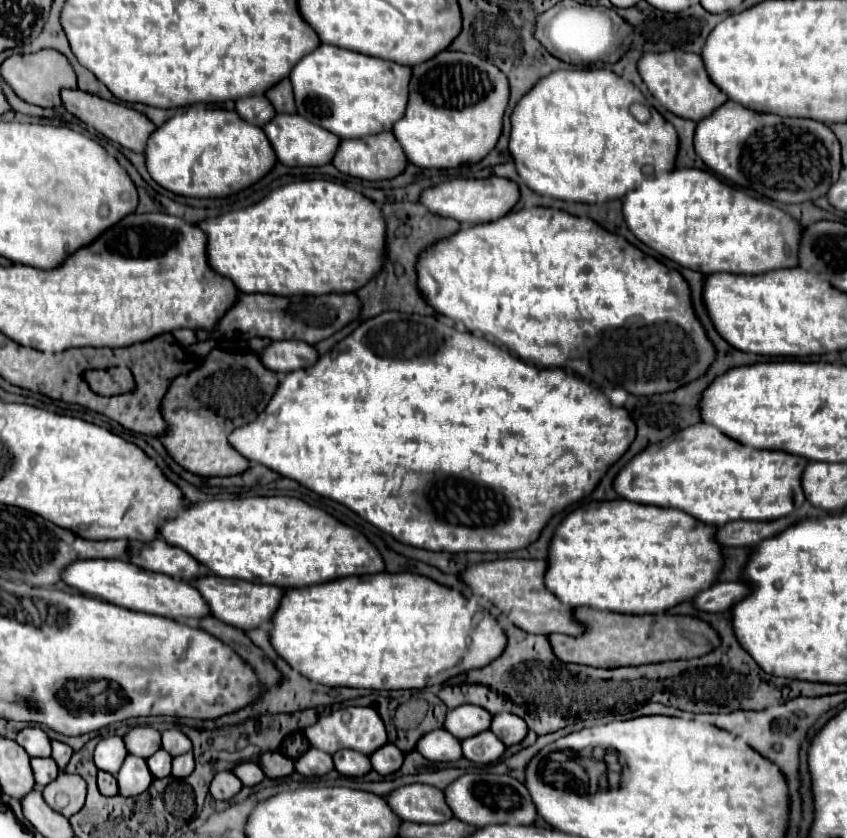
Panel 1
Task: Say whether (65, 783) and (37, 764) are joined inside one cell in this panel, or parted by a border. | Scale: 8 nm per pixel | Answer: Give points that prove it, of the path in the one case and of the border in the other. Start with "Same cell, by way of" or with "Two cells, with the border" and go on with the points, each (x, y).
Two cells, with the border (41, 789), (46, 787), (48, 783), (54, 782), (54, 779), (58, 777), (61, 771)

